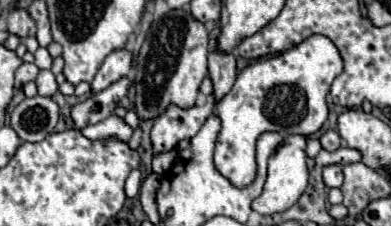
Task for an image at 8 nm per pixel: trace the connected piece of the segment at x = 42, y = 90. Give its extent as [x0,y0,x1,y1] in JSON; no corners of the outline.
[36,70,58,96]

